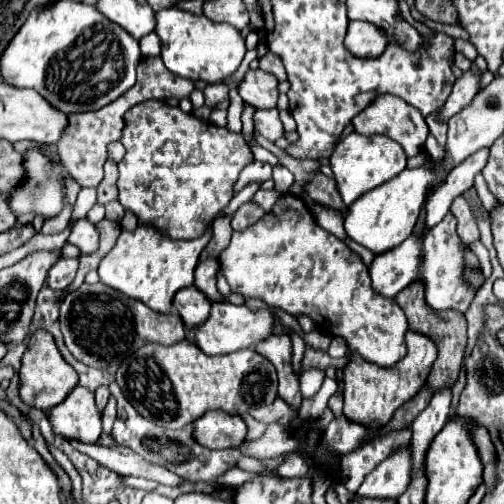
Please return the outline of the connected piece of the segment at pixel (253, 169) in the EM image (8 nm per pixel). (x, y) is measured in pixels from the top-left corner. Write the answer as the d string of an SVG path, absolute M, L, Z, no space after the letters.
M251 162L247 168L243 168L237 184L235 184L235 192L239 192L239 188L245 188L249 182L255 182L255 180L269 180L271 178L271 170L273 166L267 164L267 162Z

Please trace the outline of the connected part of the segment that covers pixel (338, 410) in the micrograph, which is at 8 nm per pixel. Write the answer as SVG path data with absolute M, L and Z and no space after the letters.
M338 389L328 401L328 408L335 418L343 415L343 389Z

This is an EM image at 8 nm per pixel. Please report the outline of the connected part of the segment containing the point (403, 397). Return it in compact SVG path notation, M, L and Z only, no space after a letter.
M407 332L407 356L395 364L395 368L379 368L367 360L359 360L359 356L349 356L349 364L343 370L345 382L345 418L349 422L361 424L365 428L385 426L397 408L405 402L413 400L413 396L425 386L431 366L437 358L437 348L425 336L415 332Z

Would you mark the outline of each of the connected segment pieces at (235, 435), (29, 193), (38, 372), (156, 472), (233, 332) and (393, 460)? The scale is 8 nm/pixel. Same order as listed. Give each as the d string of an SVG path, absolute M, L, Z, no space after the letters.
M207 410L199 420L193 422L193 438L209 450L239 448L245 440L247 424L239 414L221 410Z
M29 150L27 160L27 184L11 192L11 210L17 214L35 212L51 218L63 208L63 182L57 174L59 164L51 164L39 150Z
M37 330L29 338L29 346L21 358L21 370L19 370L19 394L25 404L41 408L41 410L51 410L59 402L67 398L67 394L77 386L79 378L73 366L69 366L61 352L55 346L53 336L47 330Z
M69 440L79 452L91 456L93 460L97 460L101 466L115 470L121 476L141 476L147 480L155 480L159 484L165 486L179 486L183 480L179 480L179 476L175 476L173 472L167 472L165 468L159 468L155 464L147 464L147 460L143 460L141 456L135 456L135 452L131 452L125 446L101 446L101 444L81 444L77 440Z
M215 302L213 304L213 312L211 316L195 326L193 332L193 342L209 356L217 356L217 354L229 354L235 350L243 350L243 348L255 348L255 344L259 340L265 340L265 336L271 336L273 332L273 316L269 314L267 308L259 310L259 312L251 312L247 306L233 306L229 302Z
M403 448L395 454L391 454L375 472L369 474L369 478L361 484L361 488L355 492L359 498L395 498L403 488L407 488L411 472L411 452L409 448Z

